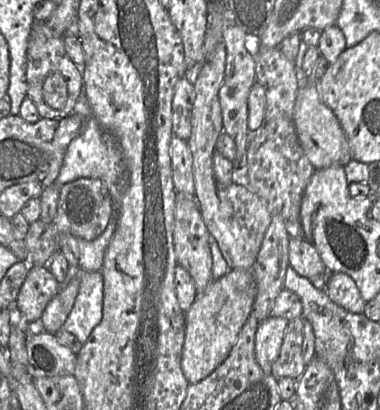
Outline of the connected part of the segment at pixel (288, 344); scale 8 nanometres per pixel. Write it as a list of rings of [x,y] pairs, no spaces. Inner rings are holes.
[[[296,317],[288,322],[278,358],[272,366],[276,378],[291,377],[296,381],[306,364],[302,354],[304,319]]]

